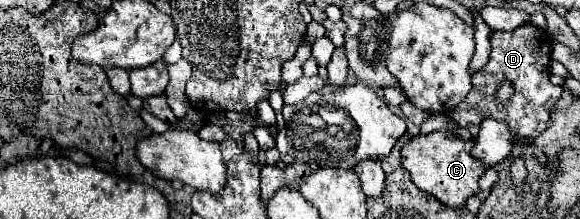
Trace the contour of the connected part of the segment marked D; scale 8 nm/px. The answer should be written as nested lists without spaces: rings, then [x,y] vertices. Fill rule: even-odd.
[[[522,24],[512,32],[492,32],[490,40],[492,54],[488,64],[484,66],[484,72],[472,76],[472,90],[460,102],[460,106],[450,112],[450,118],[462,128],[470,128],[470,124],[480,126],[484,118],[498,118],[510,124],[512,132],[516,132],[518,136],[536,138],[540,132],[546,130],[550,112],[562,94],[562,88],[554,86],[548,80],[552,36],[542,28]],[[502,82],[510,82],[514,88],[514,94],[508,102],[500,102],[496,98],[496,92],[502,86]]]

